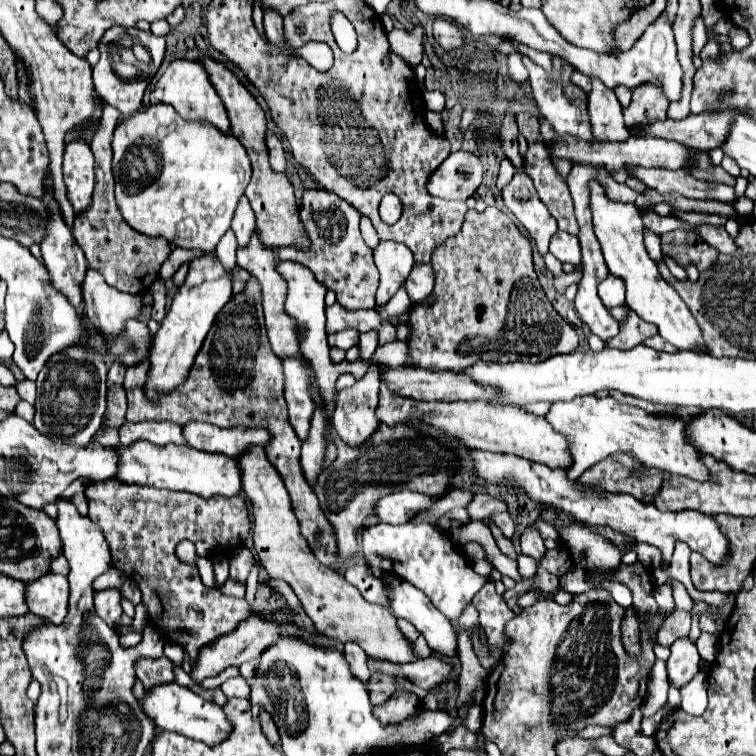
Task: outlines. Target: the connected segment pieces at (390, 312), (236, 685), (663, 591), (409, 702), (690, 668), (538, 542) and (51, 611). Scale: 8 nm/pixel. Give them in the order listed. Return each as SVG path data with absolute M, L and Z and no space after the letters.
M400 288L394 296L392 296L392 300L382 308L382 310L378 310L378 314L382 316L382 320L388 320L390 316L398 316L398 314L402 314L406 308L410 306L410 296L408 296L408 292L404 290L404 288Z
M230 678L222 684L222 692L228 698L246 698L250 700L250 686L244 678Z
M665 583L662 586L658 587L655 593L656 594L654 594L654 598L659 607L667 610L673 609L675 607L672 590L668 583Z
M402 694L402 696L394 696L392 700L388 700L386 704L374 708L374 714L384 722L384 724L398 724L414 714L422 712L422 704L420 700L416 700L410 694Z
M688 638L676 640L670 646L670 650L672 650L672 654L666 662L668 682L674 684L676 688L682 688L700 670L700 656L696 652L696 644L692 644Z
M528 528L524 534L522 534L522 554L526 556L532 556L534 560L540 562L540 558L544 556L546 548L542 544L542 538L538 536L538 532L534 528Z
M46 574L26 588L26 602L32 614L60 624L68 614L68 578L62 574Z

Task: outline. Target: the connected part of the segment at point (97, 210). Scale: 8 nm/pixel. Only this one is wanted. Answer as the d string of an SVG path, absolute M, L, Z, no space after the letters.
M103 103L102 118L98 120L98 126L94 130L92 136L92 152L94 152L94 160L96 160L96 186L94 186L94 196L92 196L92 206L82 212L80 216L76 216L74 220L74 238L76 244L82 248L88 266L98 270L106 284L112 288L118 288L120 292L128 292L128 294L140 294L146 292L152 282L158 278L160 266L166 262L166 258L170 256L172 248L164 238L150 238L144 236L136 230L132 230L124 218L120 216L120 210L116 206L114 200L114 178L112 178L112 132L118 126L120 120L119 111Z

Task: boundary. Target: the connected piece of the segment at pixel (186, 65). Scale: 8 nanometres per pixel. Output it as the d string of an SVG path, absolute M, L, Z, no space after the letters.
M188 59L174 60L168 66L168 70L162 74L162 78L156 82L152 96L154 96L154 102L170 104L180 114L180 118L184 118L184 120L208 122L224 134L230 132L224 104L220 104L220 96L214 92L214 86L208 78L208 72L204 70L204 66L200 62L190 62Z

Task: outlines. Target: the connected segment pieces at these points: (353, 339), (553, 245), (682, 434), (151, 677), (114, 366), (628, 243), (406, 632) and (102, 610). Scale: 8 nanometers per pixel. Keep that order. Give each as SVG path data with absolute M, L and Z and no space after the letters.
M348 328L348 330L344 330L344 332L332 334L332 336L328 338L328 344L330 344L330 348L342 348L342 350L348 350L348 348L352 348L352 346L358 344L358 336L360 336L358 330Z
M556 232L550 240L550 252L560 262L570 262L574 266L580 264L580 242L576 236L568 232Z
M590 394L554 402L546 420L572 444L574 466L568 470L568 480L578 480L584 470L618 452L638 458L646 468L658 468L662 472L700 482L710 480L710 472L702 462L702 454L686 438L686 422L682 418L652 416L646 410L620 404L610 396L596 398Z
M162 656L160 660L140 658L136 662L136 676L144 684L144 690L152 690L154 686L170 684L176 680L174 670L172 670L172 662L166 656Z
M112 362L110 368L108 368L108 380L110 380L112 384L122 386L122 382L124 382L124 372L126 372L126 368L124 368L120 362Z
M598 182L590 184L590 208L594 216L594 232L596 238L600 240L602 254L606 260L606 266L610 274L618 276L626 284L626 306L636 312L644 322L652 322L658 326L658 334L674 344L678 350L702 350L708 354L708 348L702 338L702 330L684 304L684 300L678 296L678 292L660 276L656 262L648 256L644 242L642 242L642 218L640 210L634 204L624 204L624 202L612 202L606 194L604 188Z
M402 618L397 619L397 625L398 625L398 628L400 629L400 631L403 633L403 635L410 642L414 642L420 635L419 632L416 630L416 628L414 628L414 626L412 624L410 624L410 622L408 622Z
M108 588L94 594L94 606L96 614L110 626L116 628L122 616L122 594L118 588Z

